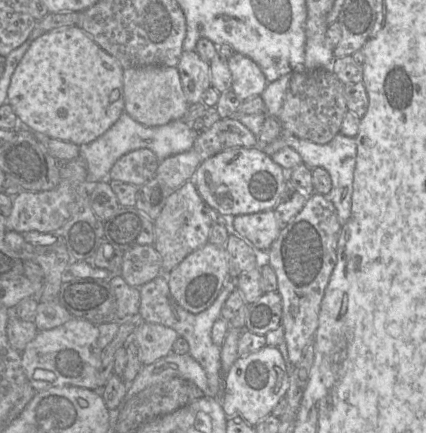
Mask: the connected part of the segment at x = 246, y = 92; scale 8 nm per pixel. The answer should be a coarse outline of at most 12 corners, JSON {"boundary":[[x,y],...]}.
{"boundary":[[235,53],[228,59],[232,90],[240,100],[268,84],[259,65]]}

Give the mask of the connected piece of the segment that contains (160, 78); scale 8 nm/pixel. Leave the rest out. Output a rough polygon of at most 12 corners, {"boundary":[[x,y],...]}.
{"boundary":[[176,66],[123,70],[124,111],[145,126],[181,119]]}

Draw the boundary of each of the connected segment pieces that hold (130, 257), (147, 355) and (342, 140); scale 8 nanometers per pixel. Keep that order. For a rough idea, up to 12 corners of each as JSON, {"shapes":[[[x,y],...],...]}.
{"shapes":[[[153,245],[123,252],[120,276],[139,288],[162,274]],[[142,321],[131,341],[142,366],[172,353],[172,328]],[[339,132],[327,144],[282,134],[258,143],[269,156],[289,146],[313,170],[329,173],[324,196],[343,226],[351,215],[355,138]]]}

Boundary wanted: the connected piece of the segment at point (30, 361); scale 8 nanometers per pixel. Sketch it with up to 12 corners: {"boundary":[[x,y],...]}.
{"boundary":[[76,317],[21,352],[37,392],[101,390],[98,326]]}

